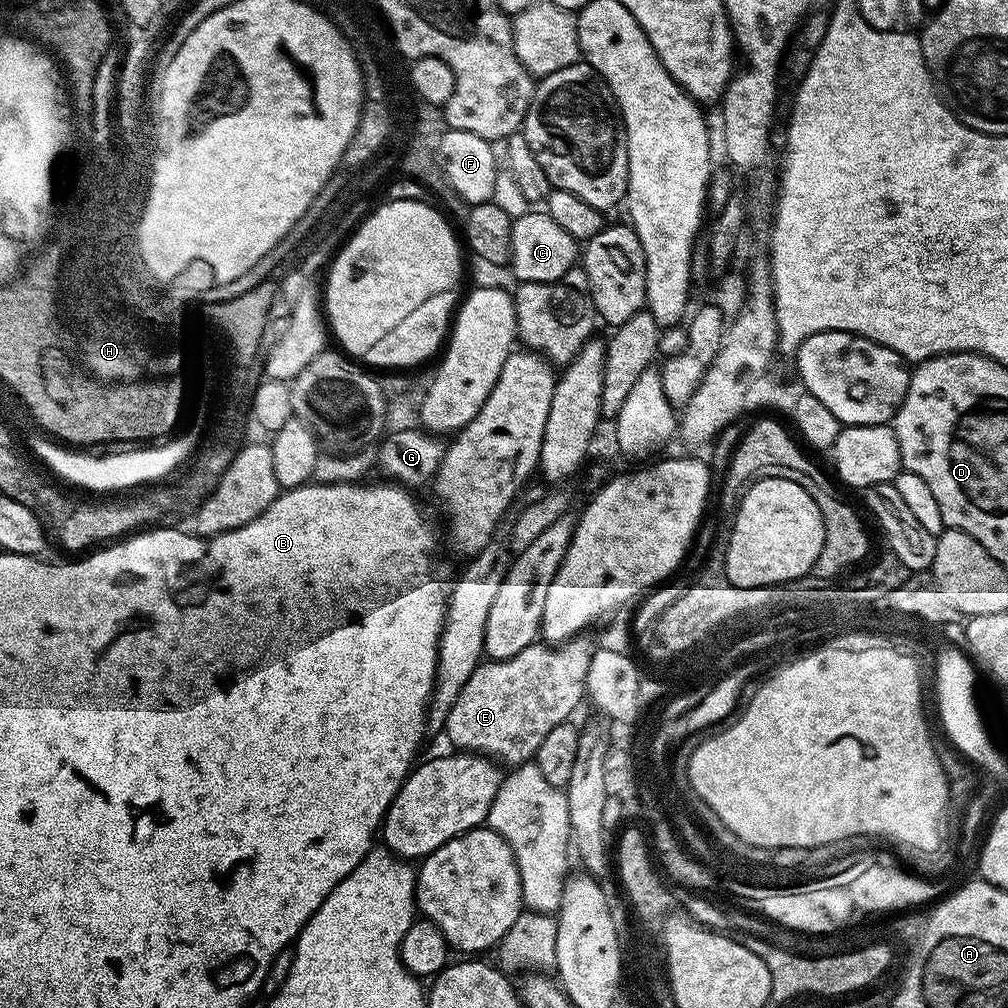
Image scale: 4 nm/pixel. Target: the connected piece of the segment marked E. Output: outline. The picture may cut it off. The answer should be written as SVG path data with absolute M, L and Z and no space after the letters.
M588 638L567 640L565 644L555 646L547 642L537 642L526 646L522 654L514 654L514 658L488 660L477 664L466 686L462 686L462 694L458 694L454 706L450 706L448 721L444 724L446 737L453 744L451 747L461 753L488 757L504 766L529 763L535 757L538 746L542 746L546 734L550 734L554 726L565 723L571 717L568 715L580 703L585 703L594 644L584 639Z

